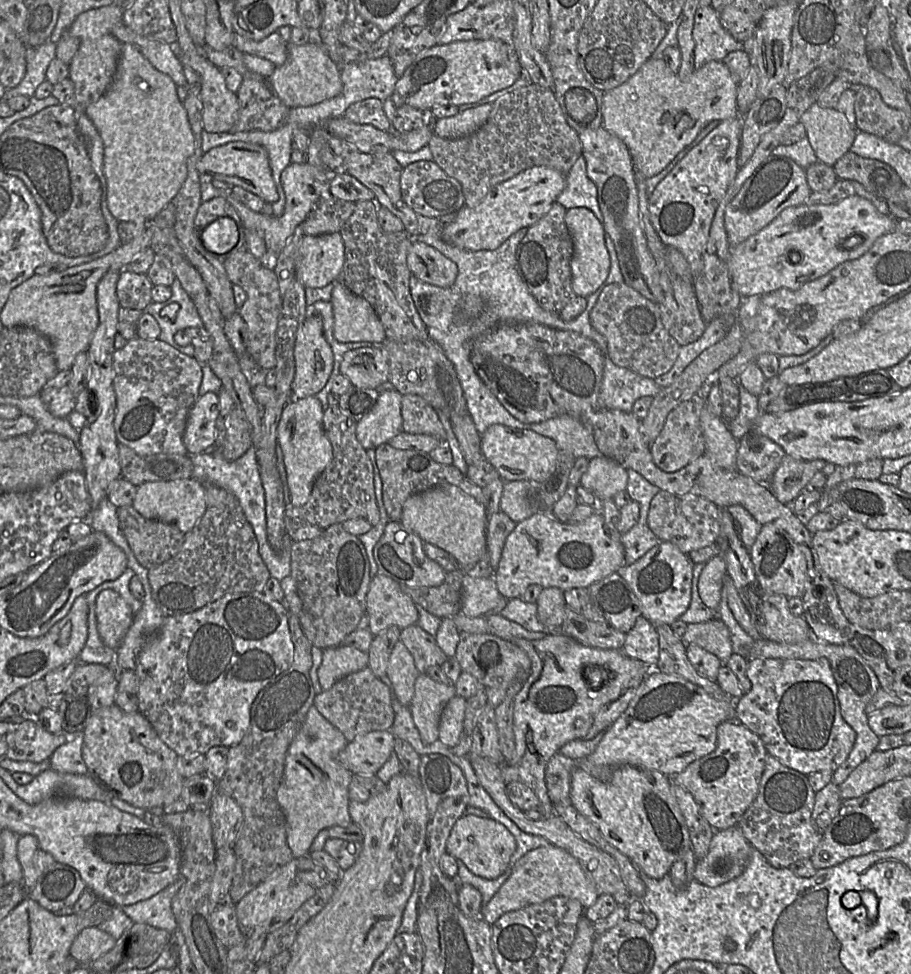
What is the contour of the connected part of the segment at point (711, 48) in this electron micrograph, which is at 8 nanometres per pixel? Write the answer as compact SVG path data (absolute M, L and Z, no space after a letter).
M711 5L698 7L693 26L694 70L710 61L722 61L730 52L743 50L743 42L737 41L724 29L720 14Z

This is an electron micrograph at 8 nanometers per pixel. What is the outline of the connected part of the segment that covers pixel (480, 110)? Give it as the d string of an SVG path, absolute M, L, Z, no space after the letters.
M486 103L454 116L438 119L433 129L434 135L446 139L469 136L486 123L491 110L492 103Z

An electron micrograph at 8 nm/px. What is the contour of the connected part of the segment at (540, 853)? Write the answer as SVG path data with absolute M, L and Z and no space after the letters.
M550 844L526 853L520 858L507 881L493 898L481 909L481 917L493 925L502 915L539 904L556 896L578 900L586 910L597 901L599 893L594 883L586 876L576 858L567 851Z

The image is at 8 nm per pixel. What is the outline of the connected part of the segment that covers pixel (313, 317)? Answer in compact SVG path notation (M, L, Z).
M309 312L299 327L294 357L293 399L315 396L326 385L334 365L332 348L324 337L320 316Z

